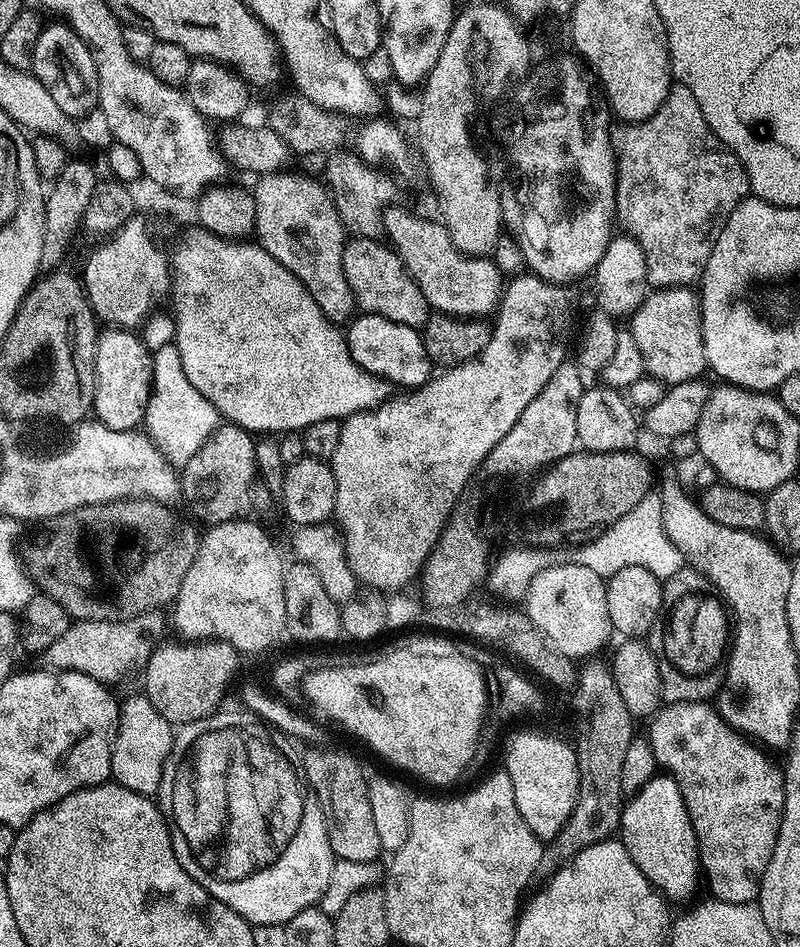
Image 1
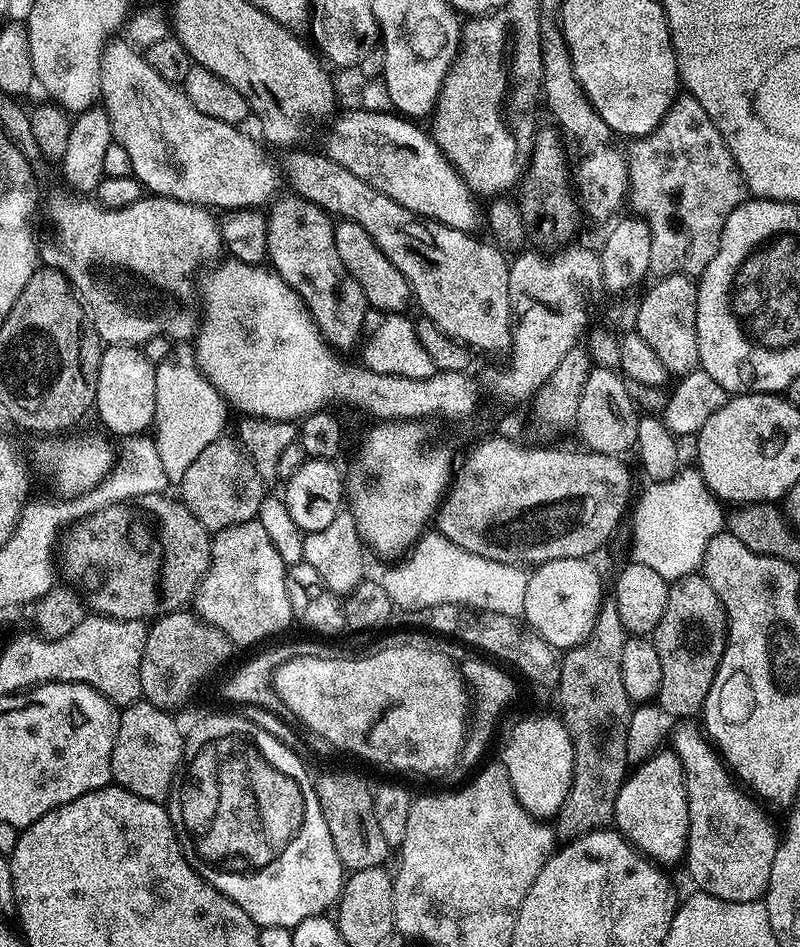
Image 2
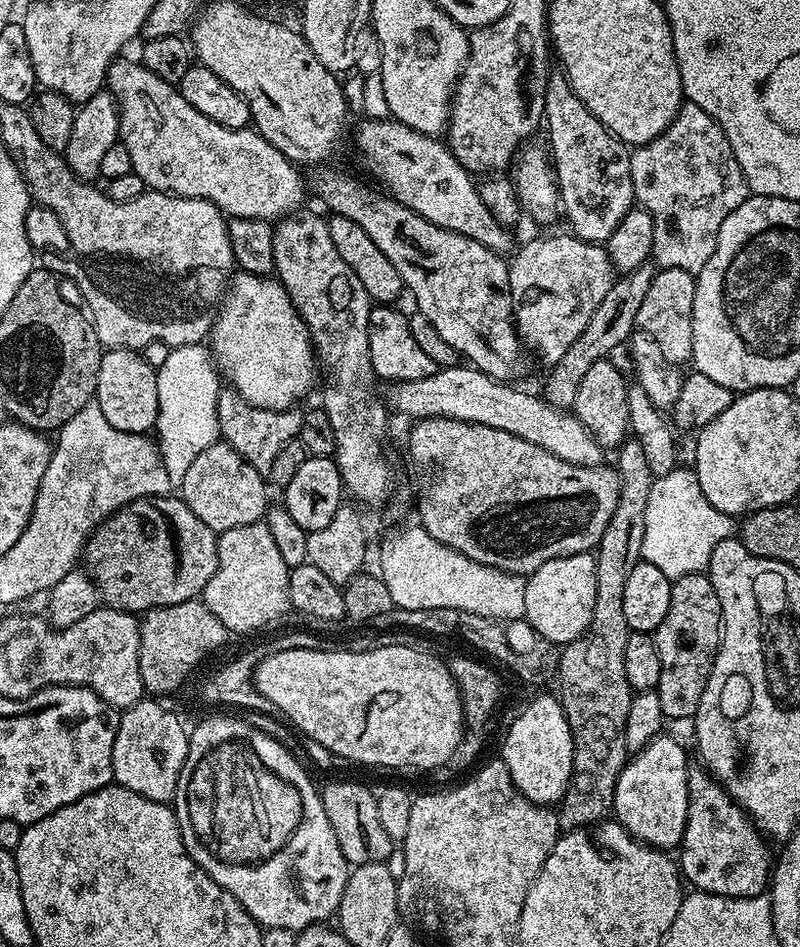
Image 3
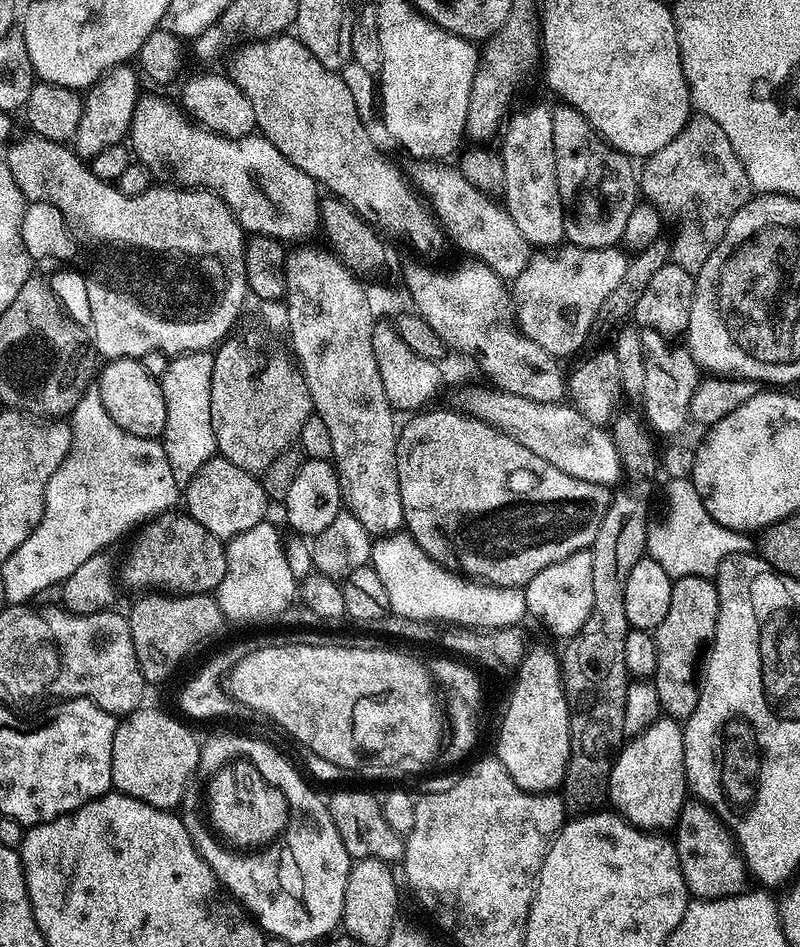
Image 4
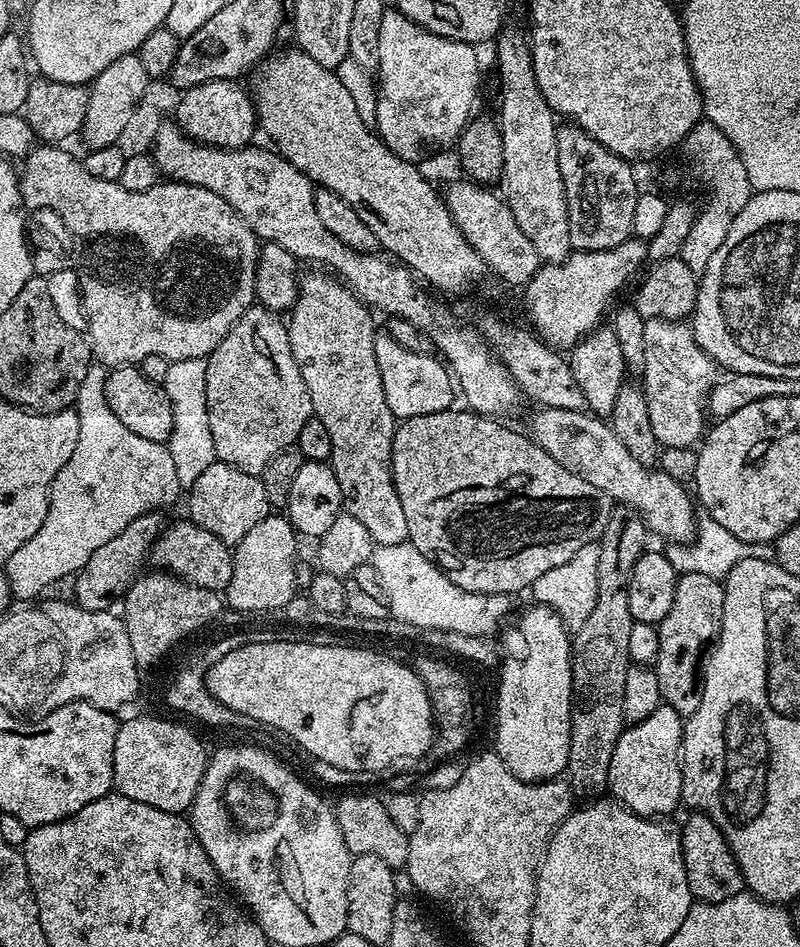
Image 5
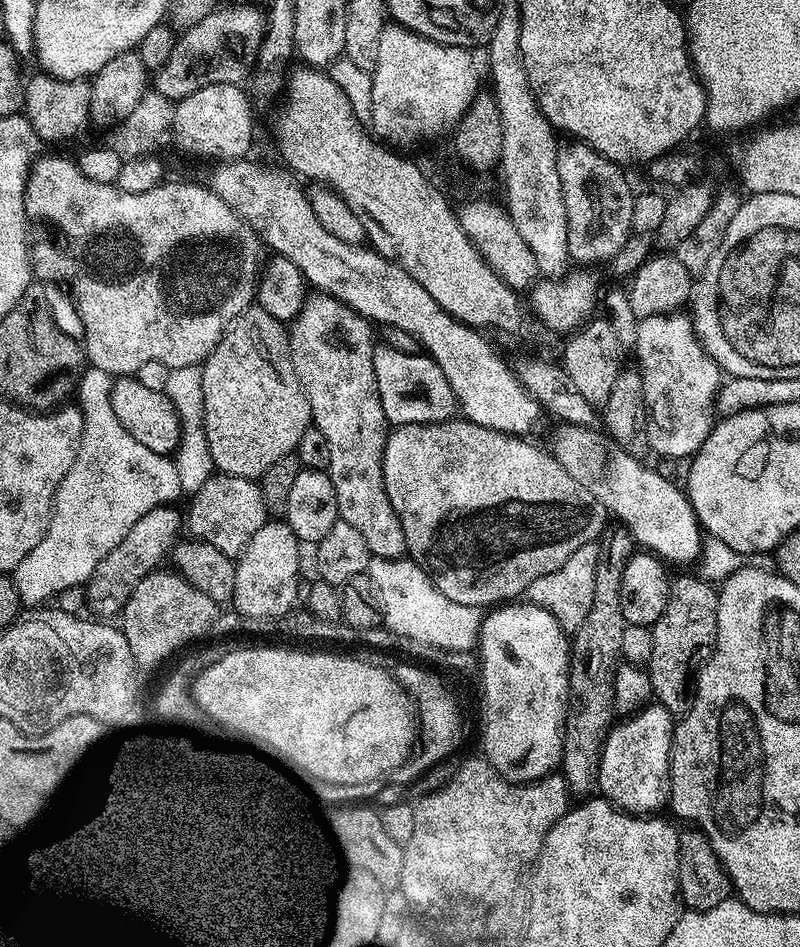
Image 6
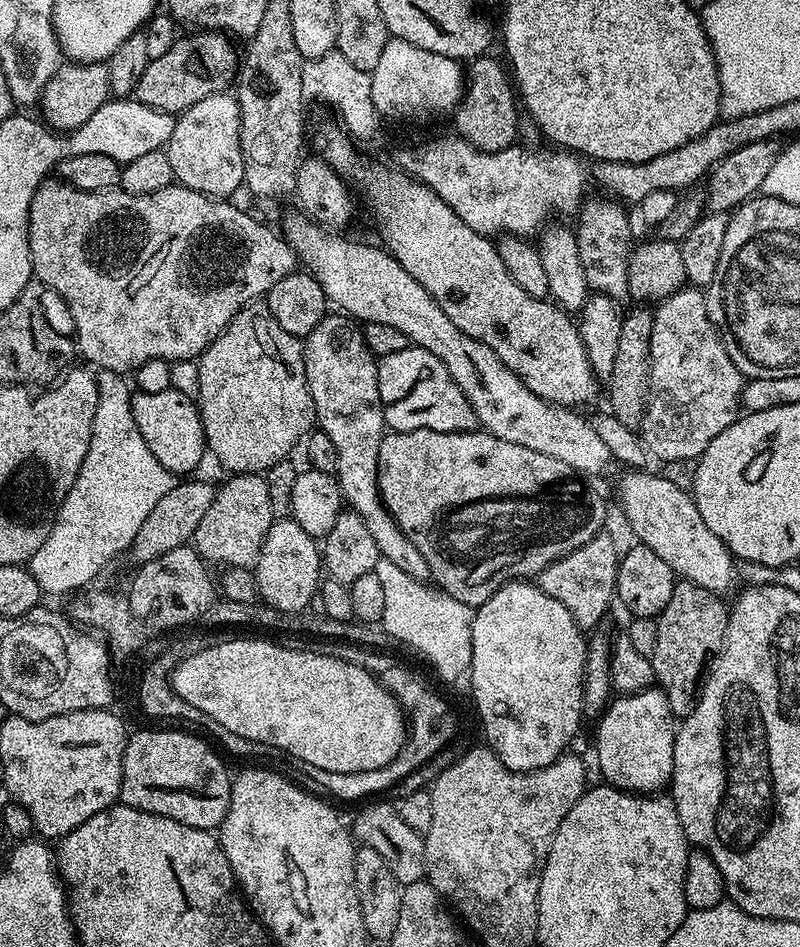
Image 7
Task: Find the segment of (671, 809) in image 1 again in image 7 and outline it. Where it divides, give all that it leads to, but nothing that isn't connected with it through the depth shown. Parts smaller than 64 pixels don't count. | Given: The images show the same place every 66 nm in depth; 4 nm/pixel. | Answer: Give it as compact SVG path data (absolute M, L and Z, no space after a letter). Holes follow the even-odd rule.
M659 686L640 692L617 695L596 724L596 760L605 781L613 788L637 794L656 794L672 779L674 742L677 725L666 702L666 694Z

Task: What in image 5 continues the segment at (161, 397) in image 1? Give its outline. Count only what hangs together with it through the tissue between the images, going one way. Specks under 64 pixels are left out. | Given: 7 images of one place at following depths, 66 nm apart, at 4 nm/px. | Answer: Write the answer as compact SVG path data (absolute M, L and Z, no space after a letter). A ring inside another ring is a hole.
M188 358L174 360L168 365L168 373L162 383L170 398L170 410L174 426L166 447L170 458L174 458L174 471L178 474L181 489L191 488L192 483L206 470L206 466L217 463L214 440L210 438L210 414L206 410L206 368L207 359Z

